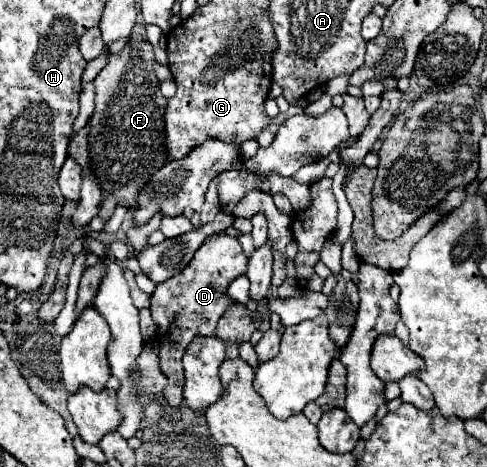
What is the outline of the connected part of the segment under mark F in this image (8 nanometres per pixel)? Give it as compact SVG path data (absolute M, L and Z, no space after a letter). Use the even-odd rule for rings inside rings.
M131 37L123 51L109 57L109 63L93 83L95 111L87 121L91 173L105 197L113 195L117 201L127 201L127 209L131 211L147 179L151 179L159 167L167 165L167 141L163 131L167 99L161 95L159 81L153 73L153 47L141 37Z

